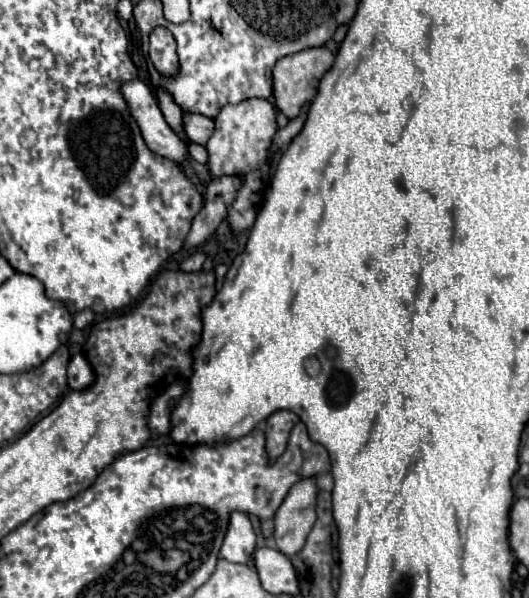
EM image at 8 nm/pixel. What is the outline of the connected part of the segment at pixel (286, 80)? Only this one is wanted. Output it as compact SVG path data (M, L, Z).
M307 48L303 52L297 52L297 54L277 60L277 64L273 68L273 96L275 96L277 108L289 120L297 118L303 104L311 102L315 98L319 80L331 68L331 64L333 64L333 54L327 48Z

